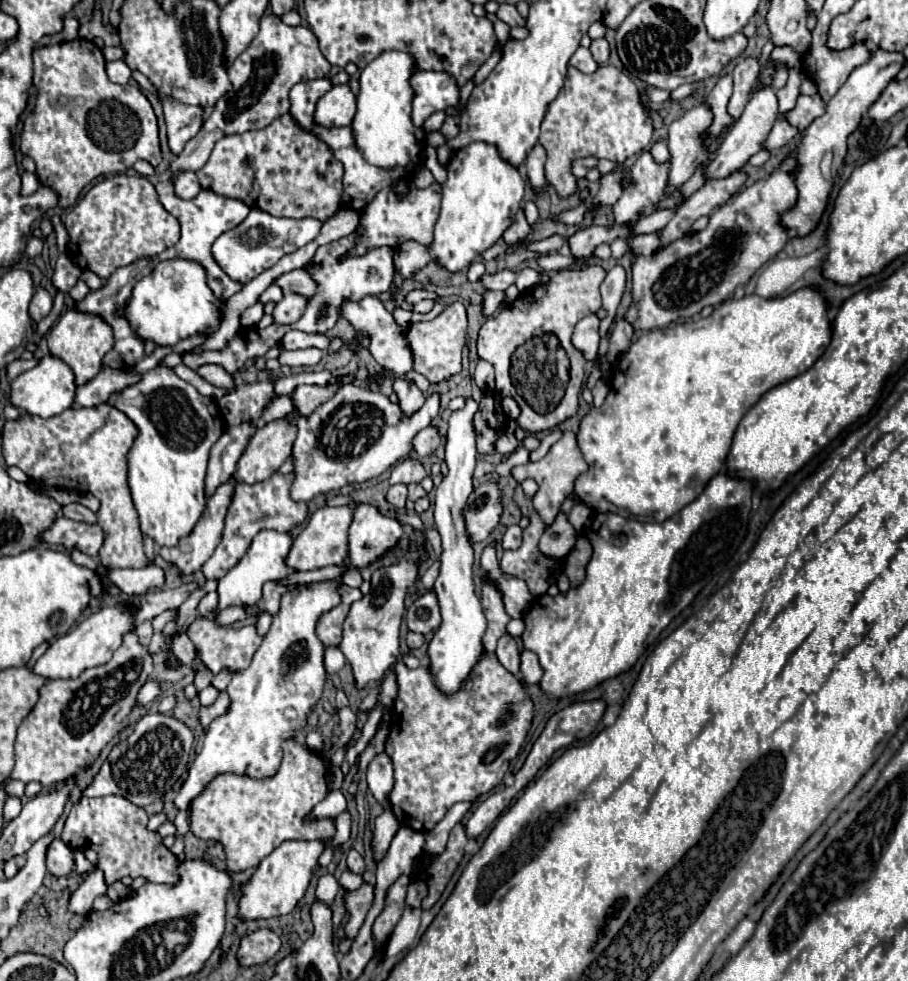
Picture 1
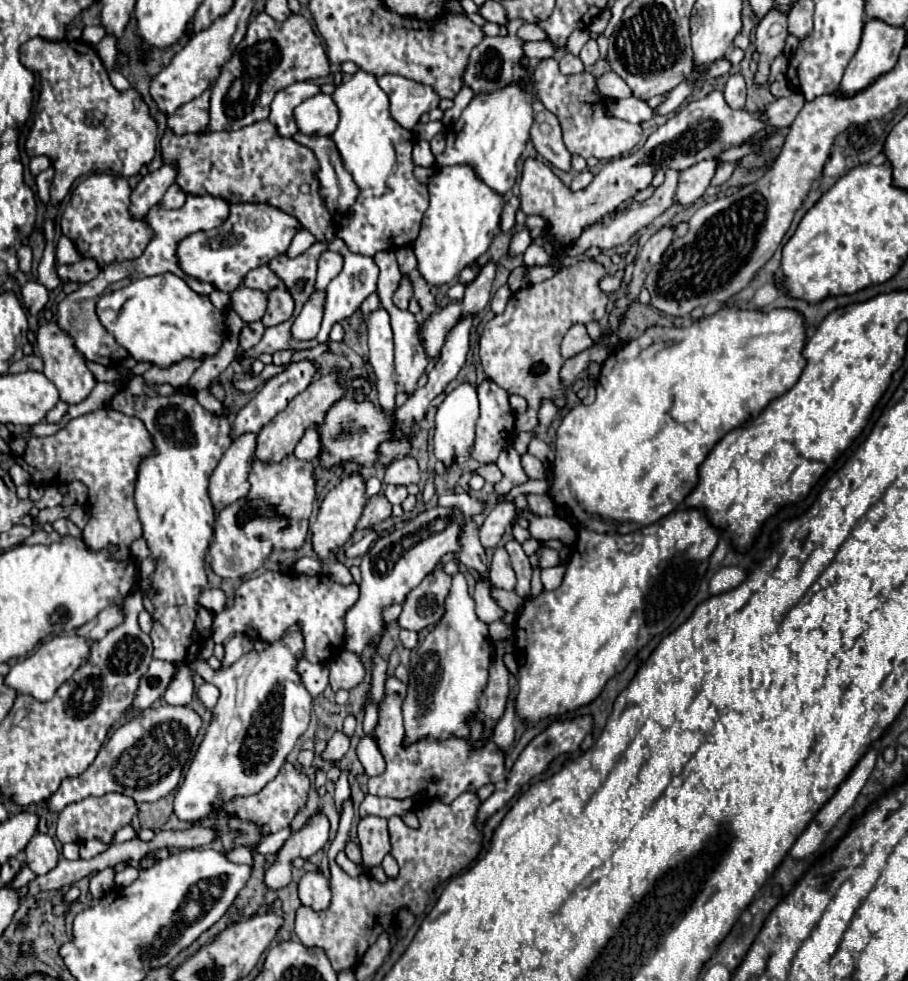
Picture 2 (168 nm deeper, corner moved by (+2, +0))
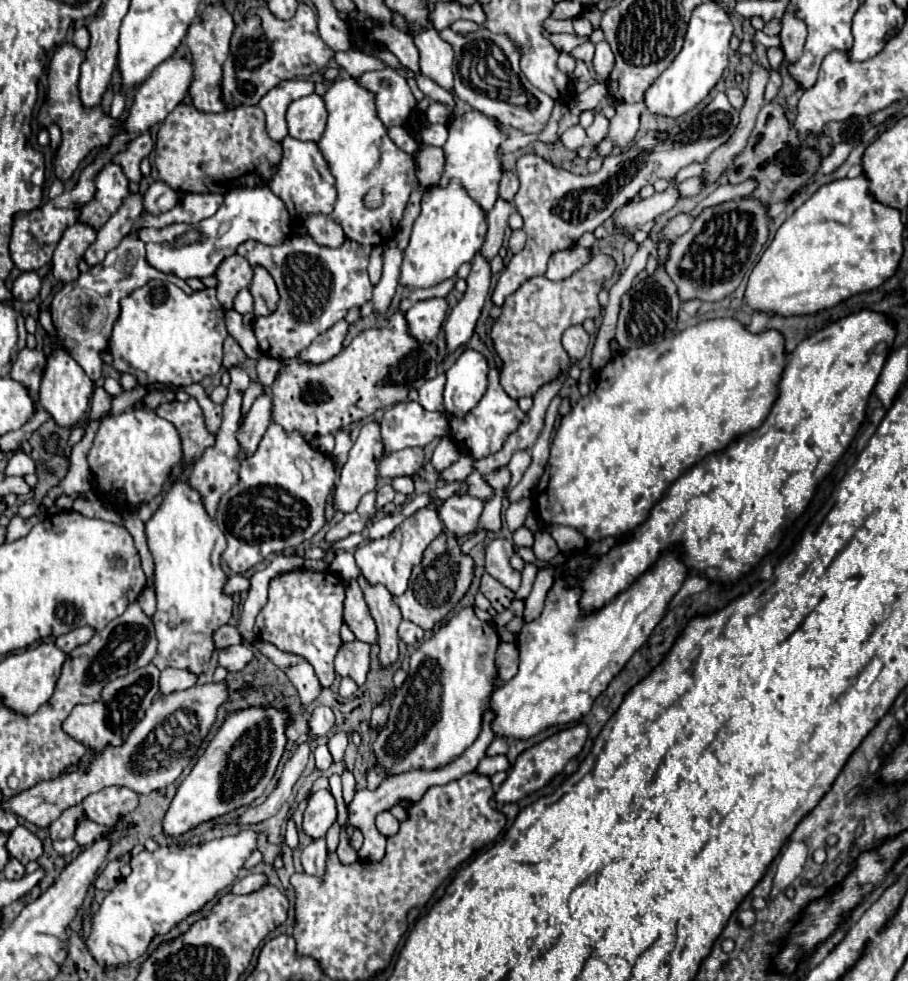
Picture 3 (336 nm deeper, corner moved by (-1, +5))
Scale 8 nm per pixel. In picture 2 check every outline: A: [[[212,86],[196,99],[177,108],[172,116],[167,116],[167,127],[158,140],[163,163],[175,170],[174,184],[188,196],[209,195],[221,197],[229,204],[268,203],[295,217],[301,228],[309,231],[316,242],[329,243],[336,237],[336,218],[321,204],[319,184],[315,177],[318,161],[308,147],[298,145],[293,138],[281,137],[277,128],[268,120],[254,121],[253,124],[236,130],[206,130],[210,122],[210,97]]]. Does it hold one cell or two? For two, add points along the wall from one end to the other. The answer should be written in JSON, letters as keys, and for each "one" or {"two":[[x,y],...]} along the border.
{"A":{"two":[[168,128],[173,129],[178,134],[197,132],[201,129],[205,130]]}}

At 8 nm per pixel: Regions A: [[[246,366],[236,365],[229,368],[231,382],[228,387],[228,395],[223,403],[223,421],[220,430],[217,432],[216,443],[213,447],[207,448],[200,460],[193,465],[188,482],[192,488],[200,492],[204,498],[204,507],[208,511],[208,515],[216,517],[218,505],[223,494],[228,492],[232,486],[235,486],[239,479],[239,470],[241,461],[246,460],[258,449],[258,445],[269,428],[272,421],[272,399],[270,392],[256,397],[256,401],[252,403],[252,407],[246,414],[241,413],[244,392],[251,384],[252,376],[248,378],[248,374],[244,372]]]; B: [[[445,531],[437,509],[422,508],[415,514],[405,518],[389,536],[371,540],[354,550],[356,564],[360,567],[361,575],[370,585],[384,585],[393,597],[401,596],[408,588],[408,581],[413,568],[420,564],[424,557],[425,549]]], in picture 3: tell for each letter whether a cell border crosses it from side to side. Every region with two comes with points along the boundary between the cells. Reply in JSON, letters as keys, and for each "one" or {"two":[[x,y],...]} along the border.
{"A":{"two":[[243,415],[238,423],[235,436],[238,445],[236,457],[240,461]]},"B":"one"}

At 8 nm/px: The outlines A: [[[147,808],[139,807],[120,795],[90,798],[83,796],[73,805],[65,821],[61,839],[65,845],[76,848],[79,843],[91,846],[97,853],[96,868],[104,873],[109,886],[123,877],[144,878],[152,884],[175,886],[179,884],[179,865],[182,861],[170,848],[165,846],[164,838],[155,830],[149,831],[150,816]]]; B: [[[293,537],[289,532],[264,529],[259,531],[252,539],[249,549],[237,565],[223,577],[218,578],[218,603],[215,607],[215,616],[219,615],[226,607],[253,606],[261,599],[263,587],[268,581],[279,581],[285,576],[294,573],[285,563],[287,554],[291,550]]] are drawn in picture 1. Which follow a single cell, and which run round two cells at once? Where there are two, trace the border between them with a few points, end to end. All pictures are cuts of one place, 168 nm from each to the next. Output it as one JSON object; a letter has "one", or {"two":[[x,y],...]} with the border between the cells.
{"A":"one","B":"one"}

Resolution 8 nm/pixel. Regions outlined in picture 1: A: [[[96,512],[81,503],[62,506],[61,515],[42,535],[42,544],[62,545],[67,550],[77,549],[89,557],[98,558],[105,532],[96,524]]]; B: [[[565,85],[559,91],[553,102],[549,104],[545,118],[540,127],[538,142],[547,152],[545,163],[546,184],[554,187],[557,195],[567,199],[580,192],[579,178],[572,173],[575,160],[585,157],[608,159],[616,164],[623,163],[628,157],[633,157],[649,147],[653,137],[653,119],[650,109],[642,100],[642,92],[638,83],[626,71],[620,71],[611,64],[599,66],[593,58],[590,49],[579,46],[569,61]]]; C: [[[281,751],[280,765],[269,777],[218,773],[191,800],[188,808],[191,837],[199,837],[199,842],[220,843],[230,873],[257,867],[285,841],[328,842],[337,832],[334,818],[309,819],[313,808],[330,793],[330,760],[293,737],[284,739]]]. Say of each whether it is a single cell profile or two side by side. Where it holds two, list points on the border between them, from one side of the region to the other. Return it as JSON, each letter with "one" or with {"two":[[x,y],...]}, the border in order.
{"A":{"two":[[61,515],[63,514],[73,520],[95,524]]},"B":{"two":[[570,66],[575,66],[585,73],[593,72],[600,66]]},"C":"one"}

